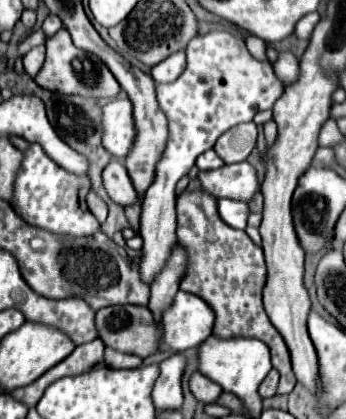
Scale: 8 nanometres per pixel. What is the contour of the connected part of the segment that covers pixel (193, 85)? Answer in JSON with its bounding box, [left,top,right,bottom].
[141,30,285,284]

